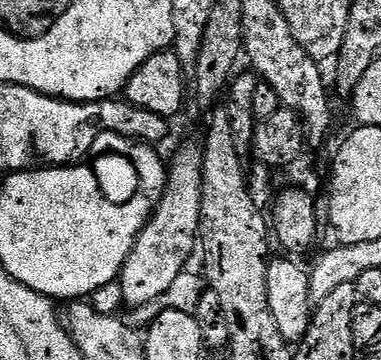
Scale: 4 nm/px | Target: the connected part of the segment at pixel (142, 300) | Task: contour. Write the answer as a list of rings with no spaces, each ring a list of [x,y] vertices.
[[[185,143],[173,155],[173,163],[168,164],[165,191],[157,203],[153,214],[145,222],[145,227],[139,233],[127,261],[123,265],[119,276],[121,283],[121,295],[130,304],[130,308],[148,308],[156,301],[164,300],[171,285],[179,277],[182,271],[190,266],[189,258],[199,247],[199,232],[201,229],[201,170],[203,169],[202,144]]]

